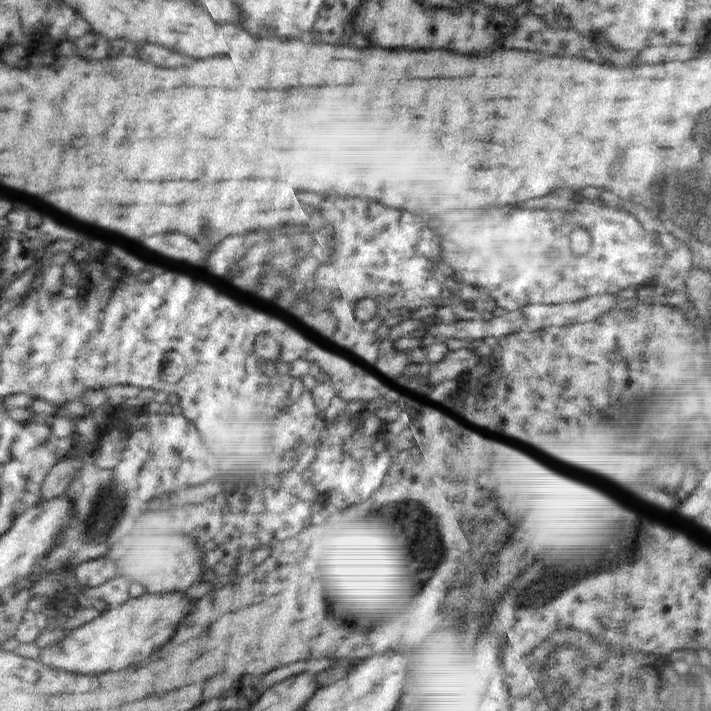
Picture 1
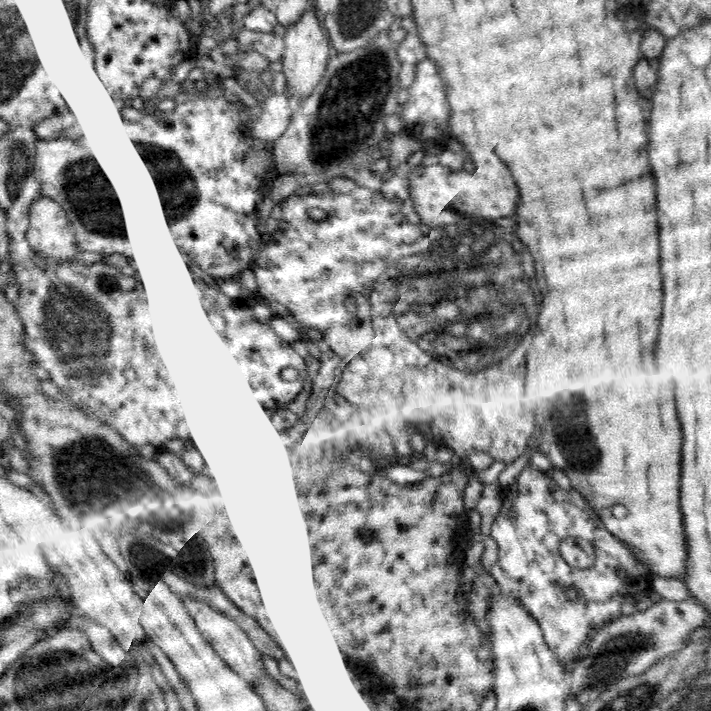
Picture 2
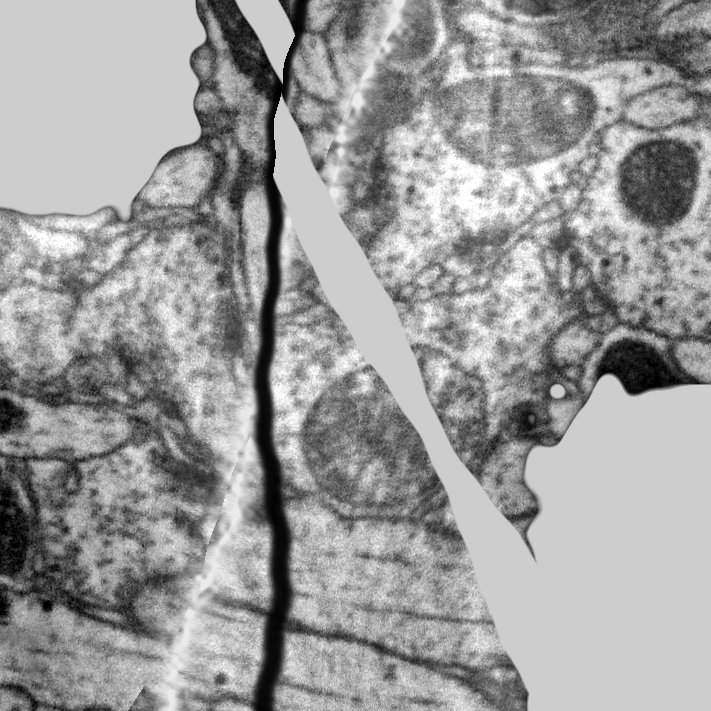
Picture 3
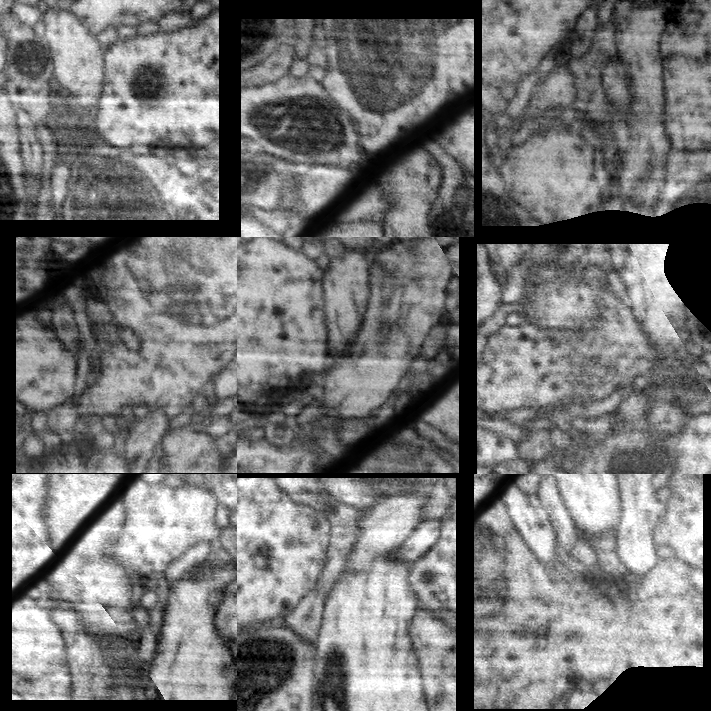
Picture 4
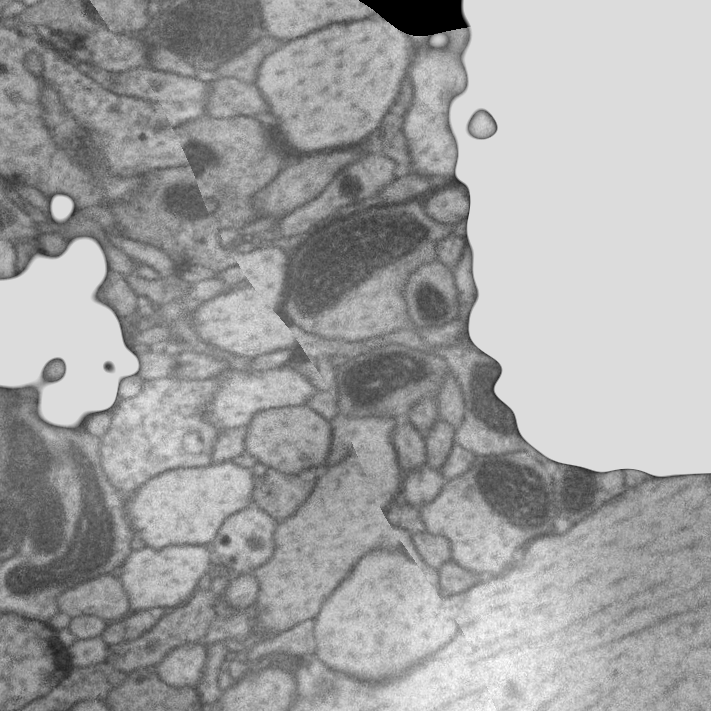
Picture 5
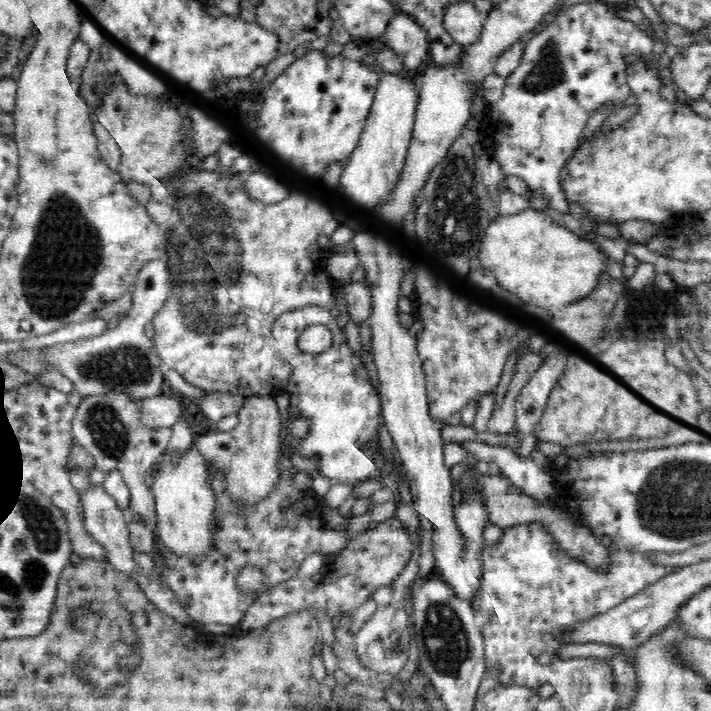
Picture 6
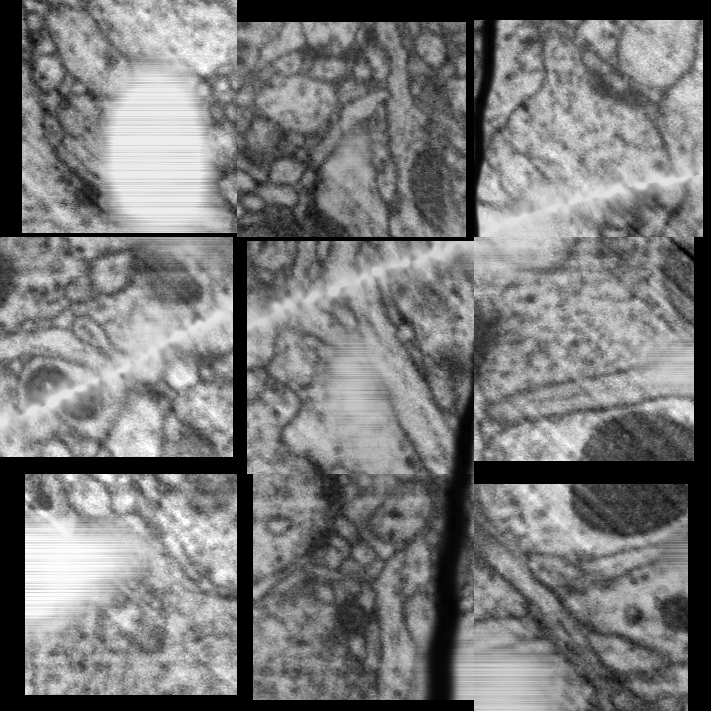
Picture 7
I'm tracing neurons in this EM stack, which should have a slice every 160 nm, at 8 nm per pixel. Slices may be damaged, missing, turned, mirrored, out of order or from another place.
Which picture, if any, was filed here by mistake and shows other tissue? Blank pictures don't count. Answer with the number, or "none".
5

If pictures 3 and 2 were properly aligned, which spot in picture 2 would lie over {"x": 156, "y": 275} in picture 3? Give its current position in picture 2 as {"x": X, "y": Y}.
{"x": 341, "y": 588}

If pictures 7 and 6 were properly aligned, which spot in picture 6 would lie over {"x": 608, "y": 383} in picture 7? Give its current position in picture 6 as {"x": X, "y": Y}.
{"x": 654, "y": 425}

